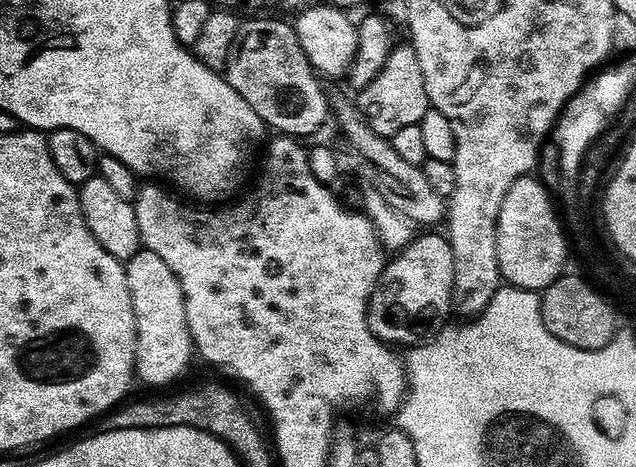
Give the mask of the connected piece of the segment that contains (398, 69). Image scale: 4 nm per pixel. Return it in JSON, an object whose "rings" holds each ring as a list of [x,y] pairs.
{"rings":[[[400,42],[393,48],[386,66],[382,68],[370,82],[370,86],[359,89],[358,98],[354,103],[360,115],[379,136],[391,137],[405,126],[420,123],[429,110],[426,82],[422,78],[422,66],[418,63],[418,54],[412,49],[411,43]]]}

